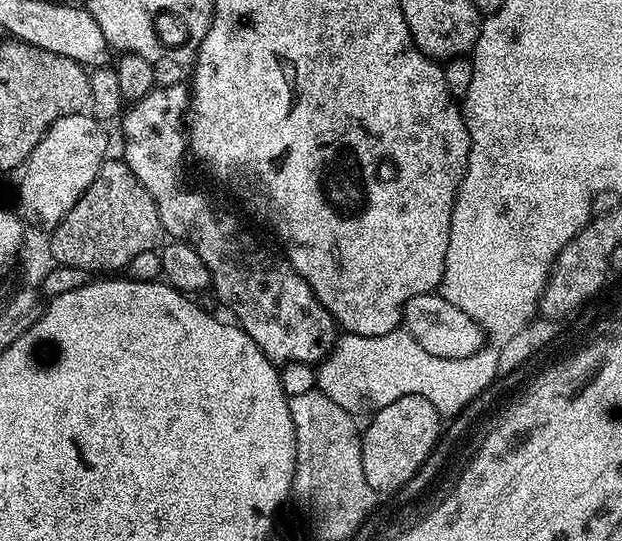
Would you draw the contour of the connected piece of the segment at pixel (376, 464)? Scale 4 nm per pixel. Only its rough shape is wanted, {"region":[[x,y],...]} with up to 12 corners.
{"region":[[427,397],[376,408],[363,477],[400,492],[434,452],[443,416]]}

